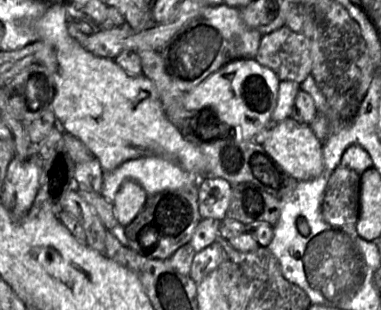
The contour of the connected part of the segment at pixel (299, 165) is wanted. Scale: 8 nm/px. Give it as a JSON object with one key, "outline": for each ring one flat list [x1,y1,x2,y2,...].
{"outline":[[292,118,276,123,262,146,277,164,298,182,307,181,326,172,323,162,323,143,321,143,309,125,300,124]]}

